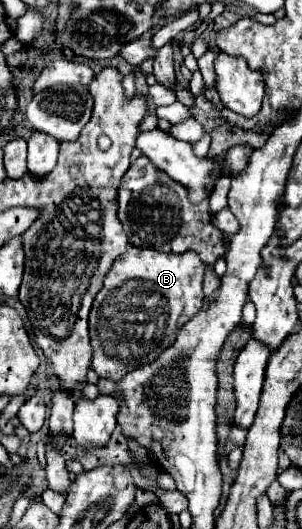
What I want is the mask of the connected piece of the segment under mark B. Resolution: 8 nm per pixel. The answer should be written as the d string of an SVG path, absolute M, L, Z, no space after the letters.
M132 248L124 256L118 256L116 262L110 266L108 274L104 276L104 286L96 294L94 304L92 304L92 314L90 314L90 338L92 338L92 350L94 350L92 370L100 378L112 378L112 380L116 380L116 378L122 378L126 372L130 372L134 368L140 368L140 366L144 366L148 362L154 362L154 358L158 358L158 354L162 350L166 350L176 340L176 334L178 334L180 326L184 322L188 322L188 318L192 318L196 312L200 312L200 306L202 306L202 300L204 300L204 294L202 294L204 272L206 272L206 266L200 262L200 258L196 258L196 254L164 254L164 252L156 252L156 250L150 250L150 248L144 248L144 250Z

